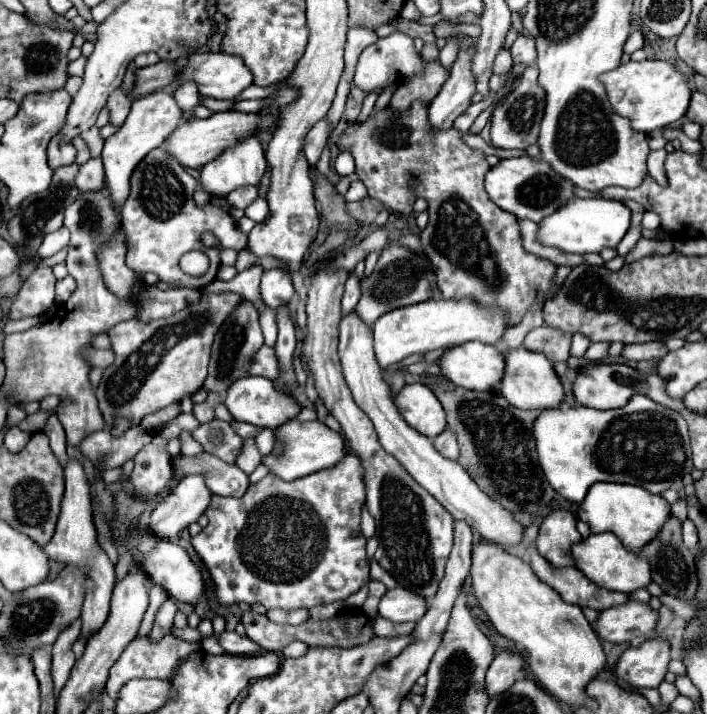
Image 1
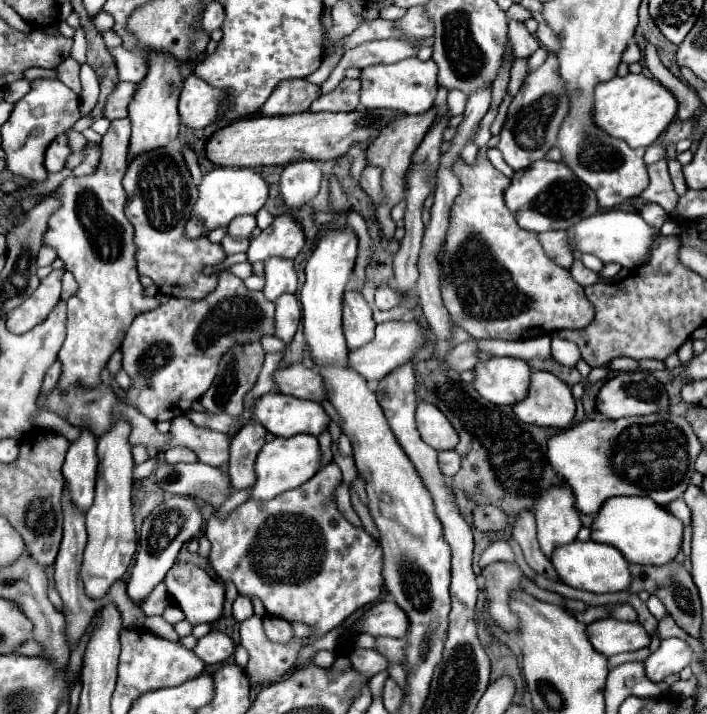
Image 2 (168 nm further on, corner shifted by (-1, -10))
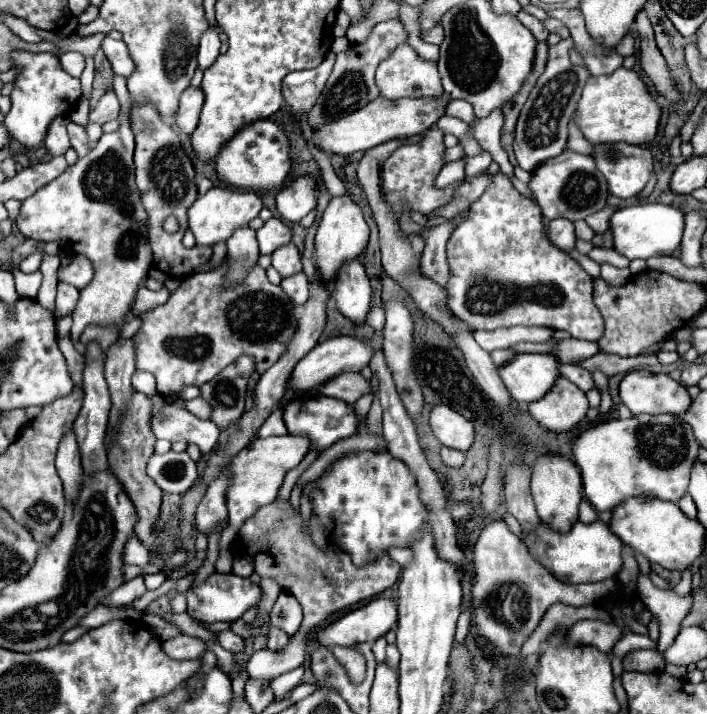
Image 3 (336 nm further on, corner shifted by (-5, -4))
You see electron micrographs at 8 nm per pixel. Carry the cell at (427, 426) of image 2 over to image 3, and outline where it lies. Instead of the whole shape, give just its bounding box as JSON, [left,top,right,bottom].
[430,404,474,452]

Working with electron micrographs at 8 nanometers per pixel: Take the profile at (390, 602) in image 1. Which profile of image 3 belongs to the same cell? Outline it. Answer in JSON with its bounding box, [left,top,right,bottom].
[318,598,398,646]

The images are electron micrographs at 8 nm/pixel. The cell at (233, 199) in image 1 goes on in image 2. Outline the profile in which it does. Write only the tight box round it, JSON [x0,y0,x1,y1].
[228,216,256,238]

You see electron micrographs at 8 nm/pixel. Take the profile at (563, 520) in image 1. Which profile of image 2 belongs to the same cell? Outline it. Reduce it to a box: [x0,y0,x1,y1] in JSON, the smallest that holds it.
[534,484,582,558]

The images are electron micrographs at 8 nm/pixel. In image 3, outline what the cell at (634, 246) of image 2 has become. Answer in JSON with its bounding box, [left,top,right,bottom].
[610,202,684,261]

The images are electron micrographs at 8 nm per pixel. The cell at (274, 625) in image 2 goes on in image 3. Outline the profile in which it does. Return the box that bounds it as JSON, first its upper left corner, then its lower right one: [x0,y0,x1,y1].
[266,626,288,650]

